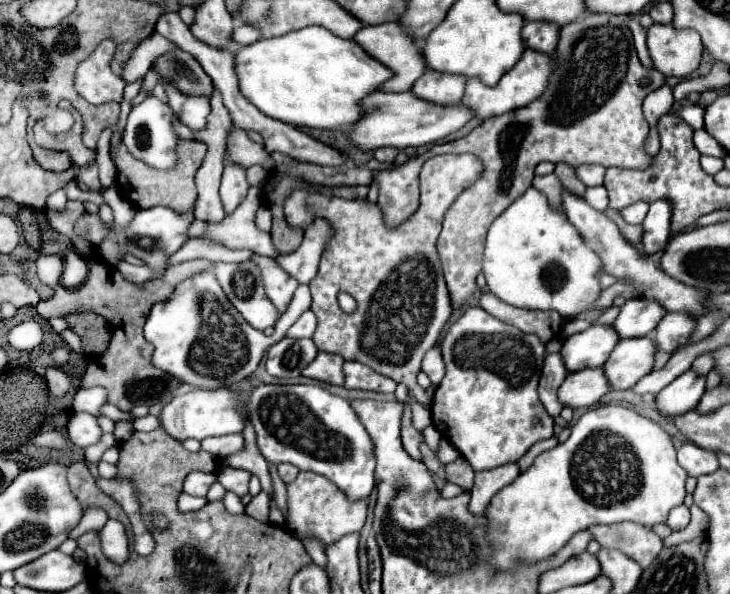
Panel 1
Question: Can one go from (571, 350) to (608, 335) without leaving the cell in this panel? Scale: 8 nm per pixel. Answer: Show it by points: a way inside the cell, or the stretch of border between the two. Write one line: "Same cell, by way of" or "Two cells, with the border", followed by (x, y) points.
Same cell, by way of (589, 339)

